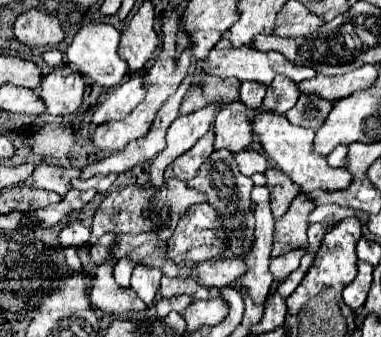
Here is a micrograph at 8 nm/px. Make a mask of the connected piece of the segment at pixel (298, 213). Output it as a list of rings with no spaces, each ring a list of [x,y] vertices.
[[[308,195],[294,197],[290,209],[274,223],[274,247],[272,257],[278,257],[290,249],[306,247],[306,229],[308,213],[314,209],[314,203],[308,201]]]

